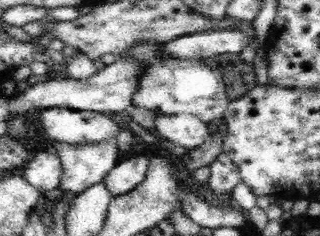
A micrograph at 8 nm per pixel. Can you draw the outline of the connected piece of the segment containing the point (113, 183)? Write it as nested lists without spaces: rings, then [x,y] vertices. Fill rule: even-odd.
[[[139,155],[126,160],[121,160],[105,176],[104,184],[113,196],[129,193],[146,176],[149,158]]]

